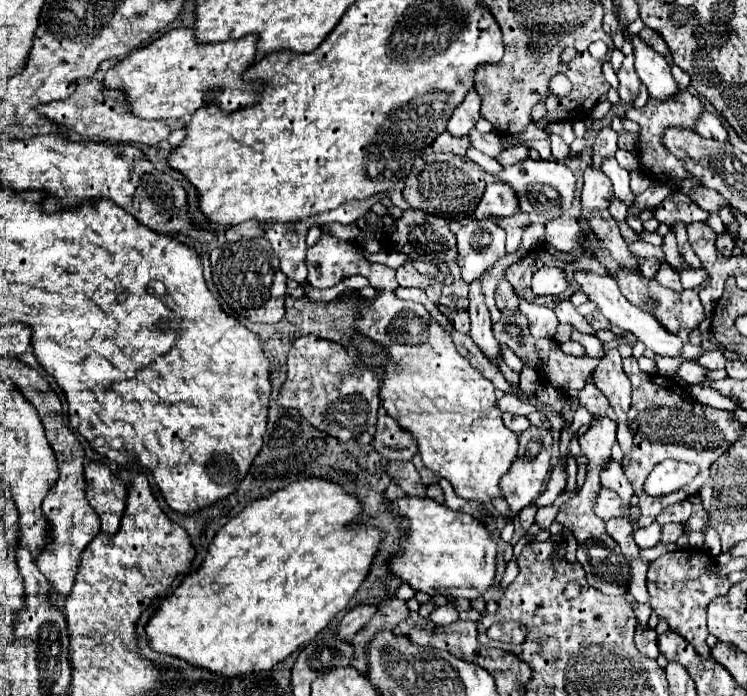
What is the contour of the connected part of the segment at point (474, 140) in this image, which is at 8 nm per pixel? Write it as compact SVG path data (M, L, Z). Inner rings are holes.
M475 128L469 130L469 142L473 148L481 150L483 154L491 156L491 158L497 158L501 154L501 146L499 146L499 136L495 132L489 132L489 134L481 134L477 132Z

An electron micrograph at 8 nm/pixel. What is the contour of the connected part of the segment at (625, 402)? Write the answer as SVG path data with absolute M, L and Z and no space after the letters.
M611 348L601 358L599 366L591 374L593 384L607 396L609 404L617 412L619 428L617 428L617 440L623 450L623 454L633 450L633 438L627 426L627 412L629 412L629 400L631 400L631 384L629 378L623 372L621 356L617 348Z

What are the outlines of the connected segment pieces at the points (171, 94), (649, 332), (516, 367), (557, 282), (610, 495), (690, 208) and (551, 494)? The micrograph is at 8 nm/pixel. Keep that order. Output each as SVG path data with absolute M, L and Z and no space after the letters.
M177 28L117 62L105 74L103 86L107 90L121 90L129 112L147 120L191 116L201 106L209 104L223 112L235 112L247 104L255 104L255 88L243 84L241 78L255 60L255 44L255 34L229 42L197 44L193 28Z
M575 270L573 274L573 280L579 284L581 292L597 304L597 308L601 310L601 314L615 326L619 326L621 330L625 332L631 332L637 340L641 340L649 350L657 352L657 354L663 354L663 356L677 356L679 350L683 348L683 344L679 344L679 338L677 336L671 336L671 332L667 332L649 312L643 312L639 308L635 308L633 304L627 302L627 298L619 292L615 280L611 276L599 276L595 272L589 272L589 270Z
M501 346L501 350L503 350L503 356L505 356L505 364L513 370L513 372L517 372L517 374L521 374L521 370L523 370L523 362L511 352L511 350L507 350L505 346Z
M539 268L533 274L533 292L539 296L557 296L567 288L567 280L563 276L563 270L559 268Z
M601 486L593 510L595 510L595 514L597 514L601 520L609 520L609 518L613 518L613 516L621 516L623 510L621 510L619 504L621 504L621 502L619 502L619 496L617 496L613 490Z
M671 192L659 206L655 206L655 220L673 228L675 222L691 224L691 222L707 222L709 212L695 206L685 194Z
M559 454L557 466L555 466L553 472L551 472L551 478L549 478L549 482L547 482L545 492L535 500L535 506L537 506L537 508L541 508L541 506L551 506L551 504L557 500L557 496L563 492L563 488L565 488L565 476L567 476L563 462L565 462L565 454Z

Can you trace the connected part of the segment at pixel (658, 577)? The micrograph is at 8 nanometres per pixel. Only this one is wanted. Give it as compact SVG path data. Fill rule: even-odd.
M675 550L669 554L663 554L661 558L649 562L647 572L647 592L651 596L651 608L659 614L659 618L665 618L675 632L679 632L693 648L709 658L709 646L707 646L707 604L715 596L723 596L729 590L729 580L709 574L709 564L713 564L713 556L705 556L701 550Z

